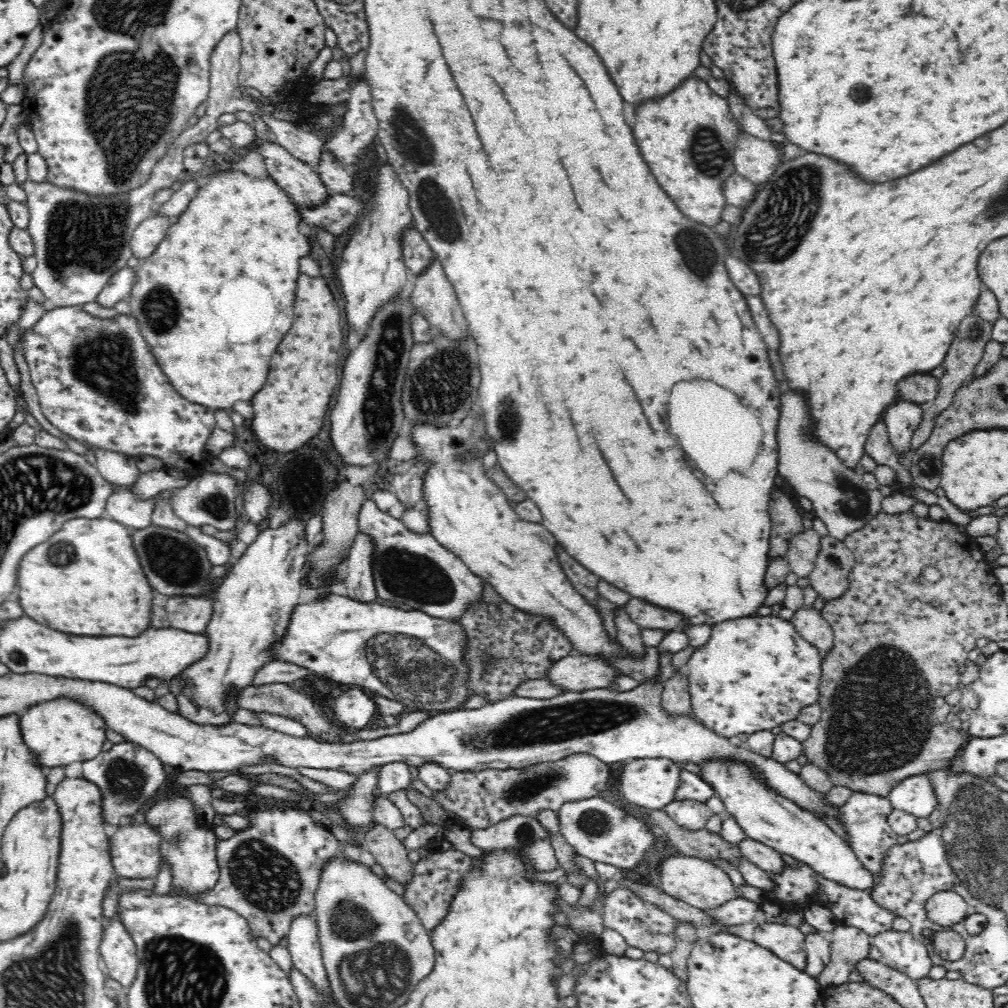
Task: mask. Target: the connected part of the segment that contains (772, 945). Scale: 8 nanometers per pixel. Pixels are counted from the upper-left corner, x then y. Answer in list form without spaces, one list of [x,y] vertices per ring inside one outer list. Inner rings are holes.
[[[764,922],[755,929],[753,941],[801,971],[805,970],[805,934],[797,926]]]

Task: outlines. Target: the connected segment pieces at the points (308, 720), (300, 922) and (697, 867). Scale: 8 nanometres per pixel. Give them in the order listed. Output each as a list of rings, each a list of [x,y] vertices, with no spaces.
[[[275,682],[272,684],[263,684],[260,686],[250,686],[236,692],[240,708],[247,708],[257,714],[273,714],[274,716],[284,716],[292,719],[308,729],[308,732],[315,735],[323,736],[327,740],[335,742],[334,738],[338,735],[339,730],[327,718],[320,715],[318,707],[314,705],[314,699],[310,695],[311,691],[307,688],[294,688],[290,683]]]
[[[301,914],[294,917],[288,931],[287,949],[293,965],[308,976],[316,987],[332,999],[321,955],[316,915]]]
[[[682,854],[670,857],[662,864],[661,886],[668,896],[705,911],[720,908],[722,904],[740,896],[724,869],[702,858]]]

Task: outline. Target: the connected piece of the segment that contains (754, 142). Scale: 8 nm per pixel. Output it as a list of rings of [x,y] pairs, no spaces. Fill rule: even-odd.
[[[742,132],[737,138],[733,161],[736,173],[760,186],[772,178],[784,158],[770,140],[764,141]]]

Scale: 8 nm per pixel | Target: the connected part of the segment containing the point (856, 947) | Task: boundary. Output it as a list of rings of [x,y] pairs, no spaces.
[[[839,924],[834,930],[826,935],[830,941],[830,962],[817,976],[817,983],[823,988],[832,987],[846,983],[847,976],[851,972],[852,965],[861,958],[868,957],[868,948],[871,945],[871,936],[860,929]]]

